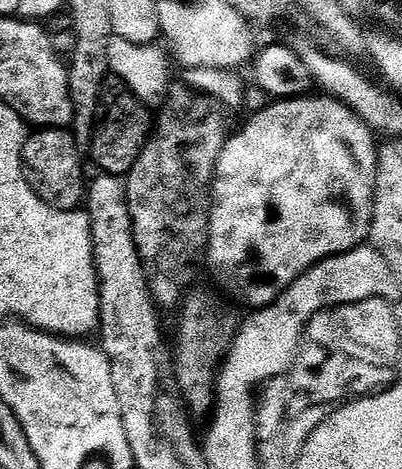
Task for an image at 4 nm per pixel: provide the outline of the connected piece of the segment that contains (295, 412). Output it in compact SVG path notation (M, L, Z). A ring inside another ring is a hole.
M305 335L298 345L298 351L295 353L294 359L287 365L284 371L273 375L267 381L270 385L270 394L265 394L263 391L258 396L258 407L266 408L266 414L262 420L256 420L256 451L261 452L262 444L266 438L278 438L282 430L288 430L288 424L292 424L294 420L304 422L306 426L314 428L321 418L328 415L333 405L328 396L326 398L326 405L322 404L322 398L316 398L312 394L308 394L306 390L316 390L322 386L322 374L320 374L320 356L324 354L324 342L322 342L319 335L308 336Z

